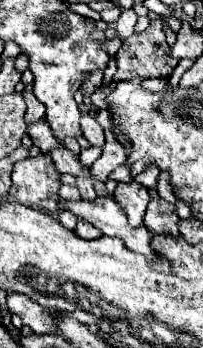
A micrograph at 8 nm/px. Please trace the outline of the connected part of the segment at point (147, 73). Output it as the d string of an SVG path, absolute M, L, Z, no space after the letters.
M152 21L146 31L128 37L128 39L122 43L122 47L118 49L118 53L116 53L118 71L116 71L116 75L114 75L114 83L108 85L108 87L98 87L98 89L92 93L92 103L94 103L96 107L100 107L100 109L106 109L104 97L108 97L108 93L112 93L112 89L116 87L118 81L130 79L134 73L138 73L140 77L168 77L168 75L174 71L174 67L178 65L176 59L172 59L172 57L166 55L168 49L170 49L170 47L168 47L168 41L166 41L166 35L164 35L164 31L162 31L162 23L160 23L160 21Z

